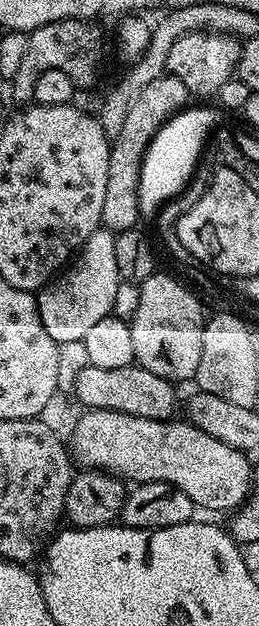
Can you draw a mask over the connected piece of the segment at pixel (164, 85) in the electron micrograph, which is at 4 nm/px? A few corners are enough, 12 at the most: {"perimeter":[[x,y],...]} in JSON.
{"perimeter":[[166,73],[131,101],[109,144],[101,227],[142,222],[144,155],[184,110],[187,85]]}

